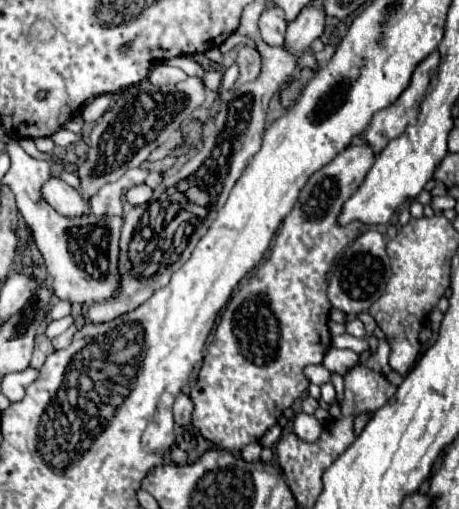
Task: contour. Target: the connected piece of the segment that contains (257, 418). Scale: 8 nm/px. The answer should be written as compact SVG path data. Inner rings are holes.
M369 143L349 145L331 163L315 171L307 185L301 189L295 207L283 219L269 259L255 271L245 287L233 293L231 301L225 305L225 311L215 329L215 339L205 351L199 379L189 393L191 401L195 403L193 427L215 447L239 453L245 449L245 445L259 441L265 431L279 421L283 411L291 407L295 399L309 387L309 381L303 375L303 367L309 363L321 363L325 351L331 347L331 335L327 327L331 309L325 281L327 271L341 249L363 231L363 223L349 223L347 227L339 227L337 215L341 205L361 185L373 161L375 153Z

